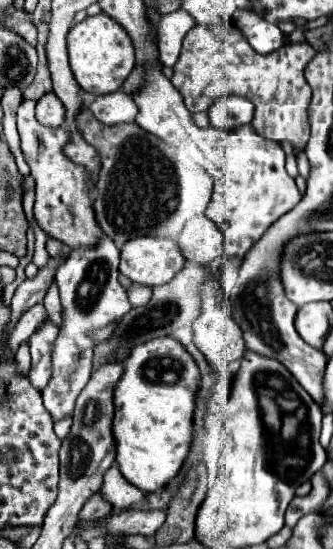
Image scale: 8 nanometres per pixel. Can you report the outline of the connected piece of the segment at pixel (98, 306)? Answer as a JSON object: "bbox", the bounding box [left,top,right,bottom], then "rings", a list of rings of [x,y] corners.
{"bbox":[42,236,132,420],"rings":[[[104,236],[94,248],[74,250],[68,262],[58,266],[56,270],[56,282],[62,302],[62,326],[52,346],[52,378],[42,390],[44,406],[50,412],[52,420],[72,414],[78,394],[90,380],[92,352],[96,346],[90,332],[106,328],[132,308],[126,290],[118,282],[118,254],[120,250],[114,246],[114,242]]]}

